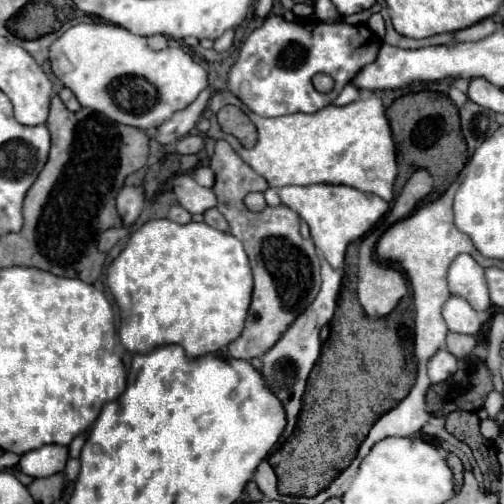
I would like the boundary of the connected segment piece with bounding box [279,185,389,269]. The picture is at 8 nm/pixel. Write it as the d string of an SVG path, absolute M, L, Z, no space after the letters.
M305 185L305 187L281 187L279 197L285 207L299 213L309 225L315 247L323 253L327 263L337 269L343 265L345 249L351 241L363 237L389 209L387 201L377 195L363 193L347 185Z

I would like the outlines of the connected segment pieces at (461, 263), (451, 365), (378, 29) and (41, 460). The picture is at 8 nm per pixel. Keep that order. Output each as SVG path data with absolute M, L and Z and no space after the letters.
M459 255L451 263L447 281L451 295L463 297L475 311L485 311L491 307L483 267L479 267L471 255Z
M439 349L431 361L429 361L429 377L433 383L441 383L445 379L449 379L455 371L457 371L457 359L445 351L445 349Z
M373 13L373 15L369 17L369 21L367 21L367 27L369 27L379 39L385 37L385 23L383 23L381 13Z
M43 445L41 449L21 455L19 471L31 477L51 477L61 473L67 463L67 447L63 445Z

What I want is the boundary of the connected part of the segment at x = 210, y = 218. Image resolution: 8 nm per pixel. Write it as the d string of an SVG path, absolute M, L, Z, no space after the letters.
M211 209L211 211L205 211L205 223L211 225L213 229L219 229L219 231L229 231L229 225L225 221L225 217L217 211L217 209Z

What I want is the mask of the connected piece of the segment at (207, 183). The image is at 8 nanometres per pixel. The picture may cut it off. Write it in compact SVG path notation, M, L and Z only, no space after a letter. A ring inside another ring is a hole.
M201 165L193 171L193 179L203 187L213 187L213 171L207 165Z

